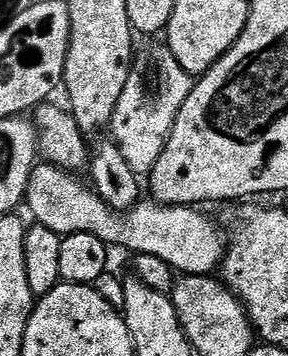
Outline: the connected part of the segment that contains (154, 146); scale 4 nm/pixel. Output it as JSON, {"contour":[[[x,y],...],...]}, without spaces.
{"contour":[[[159,47],[154,53],[154,65],[158,68],[158,86],[154,93],[146,90],[145,83],[138,75],[132,75],[121,92],[108,126],[109,136],[120,147],[120,155],[124,155],[128,167],[132,167],[132,171],[139,175],[149,175],[156,167],[156,159],[164,155],[164,147],[176,123],[176,115],[180,115],[184,99],[188,99],[188,95],[194,90],[195,78],[188,71],[184,71],[180,63],[176,63],[170,49]]]}

